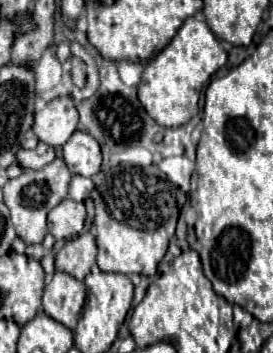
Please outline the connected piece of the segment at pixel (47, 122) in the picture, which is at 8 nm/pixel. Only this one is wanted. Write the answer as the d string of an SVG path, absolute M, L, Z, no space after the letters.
M57 98L45 106L45 110L35 114L33 122L33 132L35 136L57 148L63 146L69 136L77 130L77 120L79 114L75 110L75 104L71 98Z

